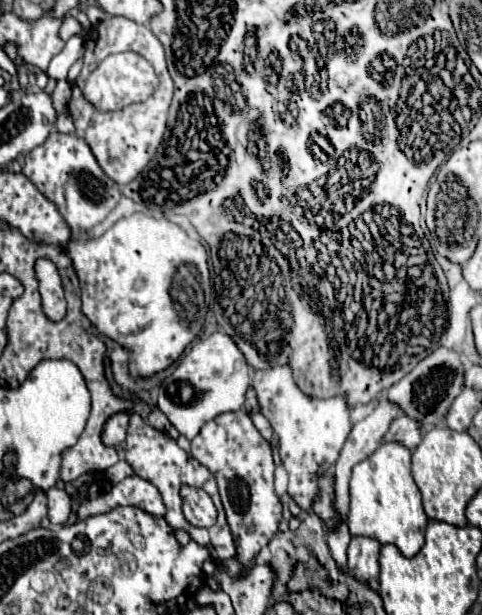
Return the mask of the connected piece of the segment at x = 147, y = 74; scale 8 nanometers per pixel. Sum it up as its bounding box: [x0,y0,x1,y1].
[84,51,158,111]

